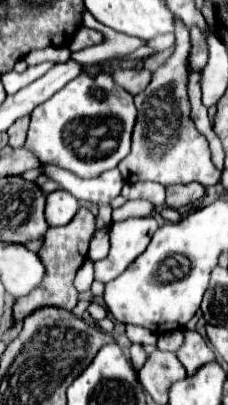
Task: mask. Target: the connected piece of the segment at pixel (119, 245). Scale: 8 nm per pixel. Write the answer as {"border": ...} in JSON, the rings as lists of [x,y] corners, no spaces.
{"border":[[[153,217],[125,219],[113,223],[109,229],[111,251],[105,259],[95,263],[95,279],[109,283],[119,277],[149,245],[151,235],[157,231],[159,223]]]}

